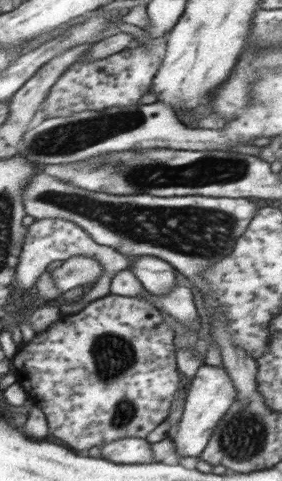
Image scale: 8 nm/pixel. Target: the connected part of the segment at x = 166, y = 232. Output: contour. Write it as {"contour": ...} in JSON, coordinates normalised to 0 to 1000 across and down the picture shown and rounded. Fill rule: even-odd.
{"contour":[[[145,364],[124,368],[110,383],[85,393],[85,426],[99,428],[99,445],[121,455],[160,455],[163,451],[230,453],[238,459],[270,462],[287,476],[305,478],[351,509],[383,509],[415,518],[422,526],[443,530],[543,530],[543,534],[585,534],[628,568],[635,563],[663,576],[670,593],[699,609],[699,615],[727,615],[734,584],[713,580],[713,572],[770,547],[770,526],[777,538],[805,534],[830,520],[848,493],[879,480],[876,472],[911,447],[922,430],[887,412],[826,410],[727,410],[720,405],[656,410],[539,407],[521,403],[479,405],[404,405],[369,399],[312,397],[259,383],[216,376],[206,368]]]}

